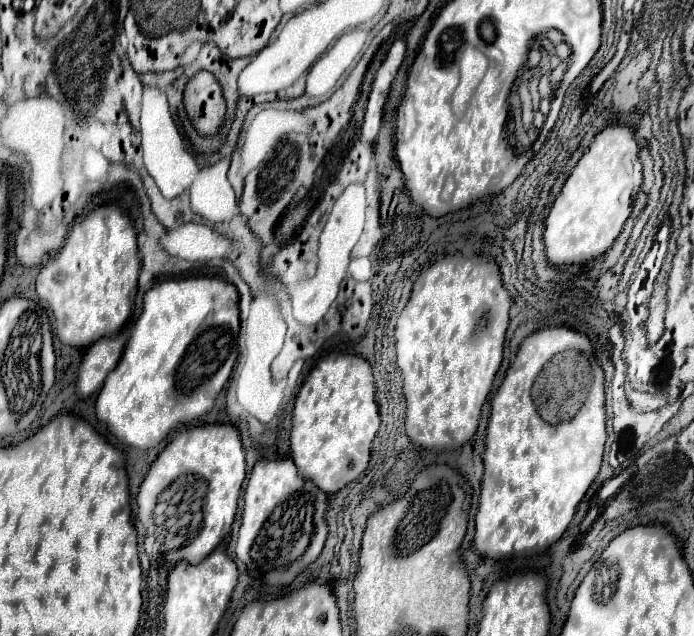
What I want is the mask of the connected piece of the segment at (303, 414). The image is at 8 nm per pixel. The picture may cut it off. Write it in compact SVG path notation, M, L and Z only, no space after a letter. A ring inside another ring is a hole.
M332 352L306 376L292 414L290 450L300 476L312 480L326 494L338 492L354 476L354 462L370 460L370 446L380 428L374 402L372 368L362 356Z

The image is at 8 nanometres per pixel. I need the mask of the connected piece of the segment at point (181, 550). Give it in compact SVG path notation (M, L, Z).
M208 424L178 432L150 466L136 496L138 520L146 528L144 536L146 554L154 558L164 558L168 564L176 564L180 560L198 564L200 560L204 560L204 556L208 556L222 542L222 538L230 534L244 478L246 478L244 448L234 426Z

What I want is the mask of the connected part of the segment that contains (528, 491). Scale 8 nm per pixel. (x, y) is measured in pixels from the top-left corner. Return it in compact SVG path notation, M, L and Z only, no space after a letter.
M544 328L530 334L516 354L516 360L506 372L506 378L500 390L492 398L492 414L486 428L486 450L484 450L484 478L482 478L482 494L480 494L480 508L476 512L476 536L472 546L488 556L488 558L511 558L516 554L530 554L530 552L548 550L554 542L562 538L568 524L576 514L578 502L584 498L586 490L594 482L600 472L604 444L606 444L606 410L604 410L604 376L594 376L594 384L584 406L578 414L564 424L550 426L546 424L536 406L532 402L530 390L548 360L552 360L558 352L566 350L580 350L590 352L590 340L570 328Z

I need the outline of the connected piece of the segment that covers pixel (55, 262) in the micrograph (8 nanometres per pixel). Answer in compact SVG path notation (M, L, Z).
M100 206L100 208L92 210L92 212L88 212L82 222L74 224L74 228L72 228L70 236L66 238L64 246L62 246L56 254L50 256L50 260L46 262L46 266L42 266L42 270L40 270L38 278L36 278L36 292L38 292L38 296L40 296L42 300L48 300L48 302L50 302L50 306L52 306L52 310L54 310L54 316L56 316L56 334L58 334L58 338L60 338L62 344L66 344L66 346L76 346L76 348L86 348L86 346L94 344L96 340L100 340L100 338L104 338L104 336L116 336L116 334L122 330L124 322L126 322L128 316L130 316L130 292L132 292L132 290L136 288L136 284L138 284L138 276L136 276L136 252L138 252L138 250L136 250L136 248L138 248L138 244L136 244L134 226L132 226L130 218L128 218L120 208L114 208L114 206Z

